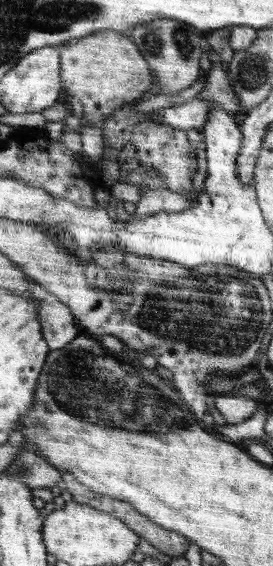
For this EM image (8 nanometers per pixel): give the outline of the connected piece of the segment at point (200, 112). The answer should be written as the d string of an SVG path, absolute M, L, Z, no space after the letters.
M198 98L190 103L162 108L152 115L160 122L179 130L201 129L208 119L209 107Z

